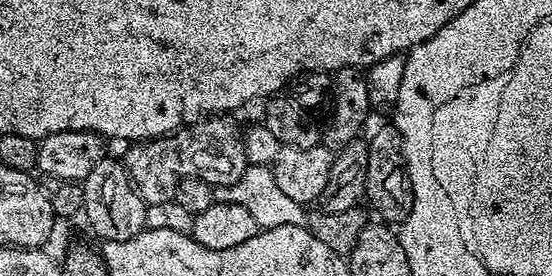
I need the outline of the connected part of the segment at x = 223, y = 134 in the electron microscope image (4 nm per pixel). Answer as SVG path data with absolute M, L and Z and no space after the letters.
M209 116L201 118L199 122L185 126L182 130L175 130L173 134L165 134L162 138L149 138L146 142L137 142L127 147L128 151L122 155L124 167L128 170L128 178L132 187L138 192L145 206L171 202L176 196L176 186L183 178L197 178L206 180L213 188L232 186L242 176L244 169L249 166L246 152L243 148L244 135L241 127L236 127L232 116Z

